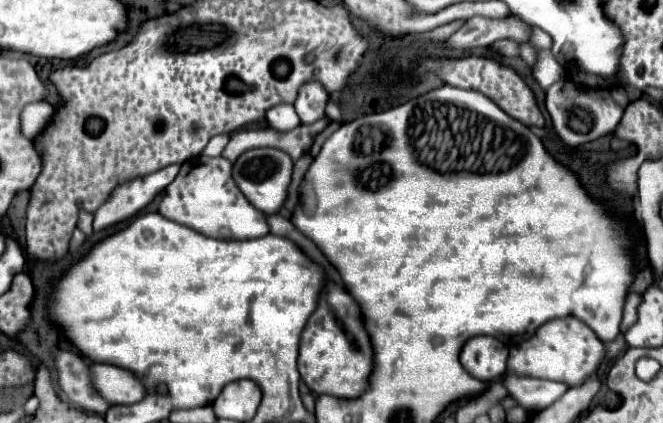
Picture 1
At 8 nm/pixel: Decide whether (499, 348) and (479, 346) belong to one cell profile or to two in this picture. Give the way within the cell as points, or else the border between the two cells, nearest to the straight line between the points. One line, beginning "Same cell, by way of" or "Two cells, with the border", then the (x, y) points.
Same cell, by way of (489, 341)

